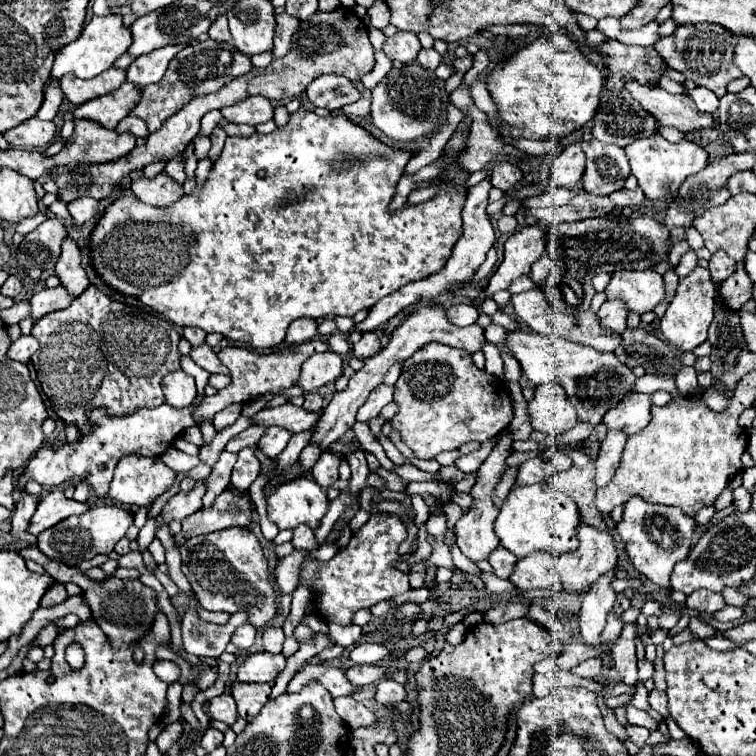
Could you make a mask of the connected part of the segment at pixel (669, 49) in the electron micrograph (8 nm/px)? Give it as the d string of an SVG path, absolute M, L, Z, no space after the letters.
M708 23L680 25L676 33L662 37L654 47L664 57L668 67L672 67L674 71L680 71L686 79L692 79L696 85L712 89L718 97L726 93L728 81L742 75L734 63L736 35L720 25L708 25Z

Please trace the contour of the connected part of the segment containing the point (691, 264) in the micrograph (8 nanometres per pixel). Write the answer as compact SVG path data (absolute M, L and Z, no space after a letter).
M688 251L688 253L684 253L684 255L682 255L680 263L674 267L674 273L676 273L678 277L684 277L684 275L688 275L696 265L698 265L696 253L694 253L694 251Z

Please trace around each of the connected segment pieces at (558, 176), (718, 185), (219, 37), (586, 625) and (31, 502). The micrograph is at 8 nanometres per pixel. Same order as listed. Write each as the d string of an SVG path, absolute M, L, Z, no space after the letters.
M580 143L564 147L549 170L549 180L555 186L573 186L582 179L584 173L584 151Z
M732 153L732 155L724 155L724 157L716 159L716 161L710 161L704 171L688 177L684 181L684 185L680 187L680 191L678 191L676 199L672 201L672 205L670 205L668 213L666 213L666 219L664 219L664 223L668 225L670 235L672 235L670 245L674 245L676 241L682 241L684 239L684 231L682 229L688 227L688 225L692 225L694 217L704 213L702 209L710 209L710 207L718 207L718 205L726 203L726 199L730 197L728 187L726 187L728 177L734 175L736 171L740 171L740 169L752 169L752 159L754 159L754 153Z
M222 15L220 19L216 19L216 21L212 23L208 35L210 35L210 39L214 39L214 41L232 41L230 31L228 31L228 19L226 19L226 15Z
M608 571L604 577L600 577L592 587L588 589L582 609L578 613L580 621L580 637L586 645L600 645L600 635L606 627L606 613L614 607L616 593L610 589L610 581L616 577L614 571Z
M24 492L10 517L10 525L12 525L10 535L30 545L38 545L38 539L32 533L28 533L28 523L30 523L32 513L36 511L36 503L38 503L38 497L32 497Z

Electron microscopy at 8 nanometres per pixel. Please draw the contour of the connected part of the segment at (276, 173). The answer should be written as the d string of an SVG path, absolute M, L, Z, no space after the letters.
M304 107L298 109L292 117L290 123L284 127L274 129L268 135L254 133L248 139L242 137L228 137L226 145L222 149L222 155L218 157L216 165L210 171L208 181L204 187L194 189L190 195L182 195L172 207L148 207L140 203L132 191L126 191L118 201L114 201L102 219L98 221L96 229L92 231L92 263L98 271L98 275L116 291L124 295L132 295L138 301L142 301L146 307L152 311L160 313L164 319L186 327L194 325L204 329L206 333L220 333L230 341L238 341L244 345L250 345L254 349L272 349L284 341L286 329L292 321L308 317L308 319L324 319L324 317L336 317L336 315L348 315L352 317L360 309L370 309L374 307L382 297L390 295L392 291L412 283L426 279L434 273L438 273L448 257L452 255L452 247L462 235L462 207L466 199L466 191L448 191L436 195L432 201L410 207L406 205L398 213L388 213L388 203L396 191L396 183L402 177L404 165L412 157L410 151L402 149L390 149L376 141L370 133L366 133L362 127L354 125L350 119L346 119L342 113L330 115L330 117L318 117L312 111L306 111Z

